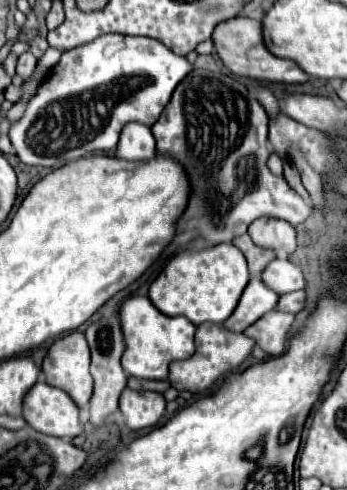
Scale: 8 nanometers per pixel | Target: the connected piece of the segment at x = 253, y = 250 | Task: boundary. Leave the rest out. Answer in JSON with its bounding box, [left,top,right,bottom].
[232,235,276,275]

